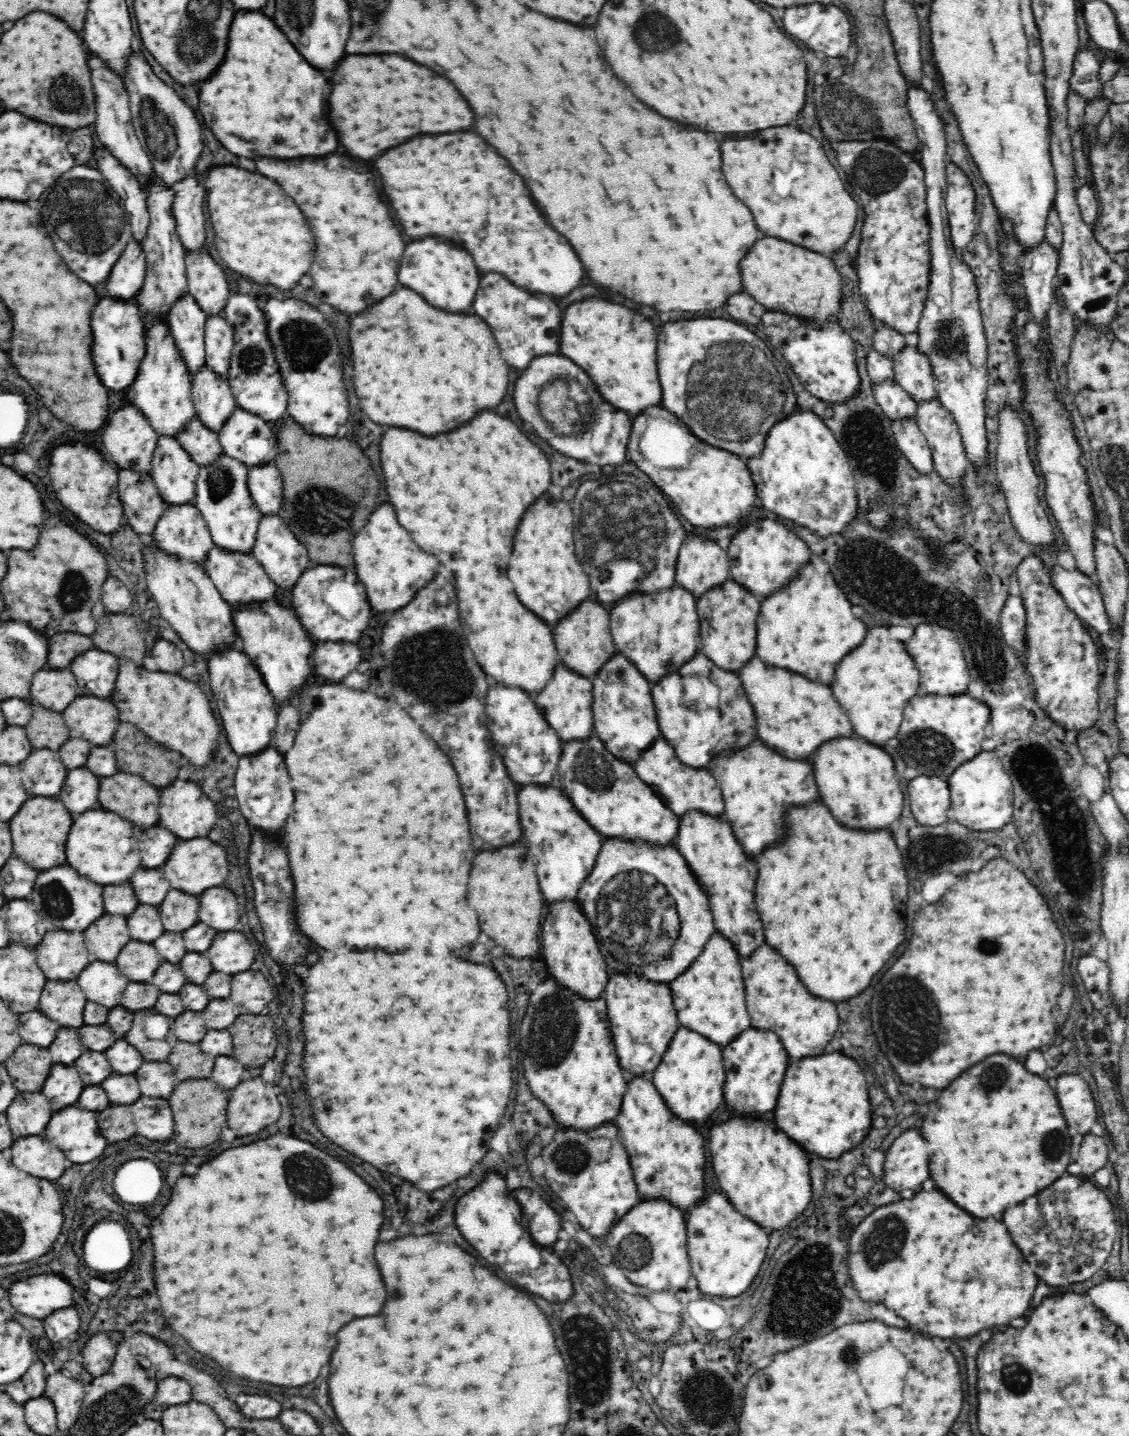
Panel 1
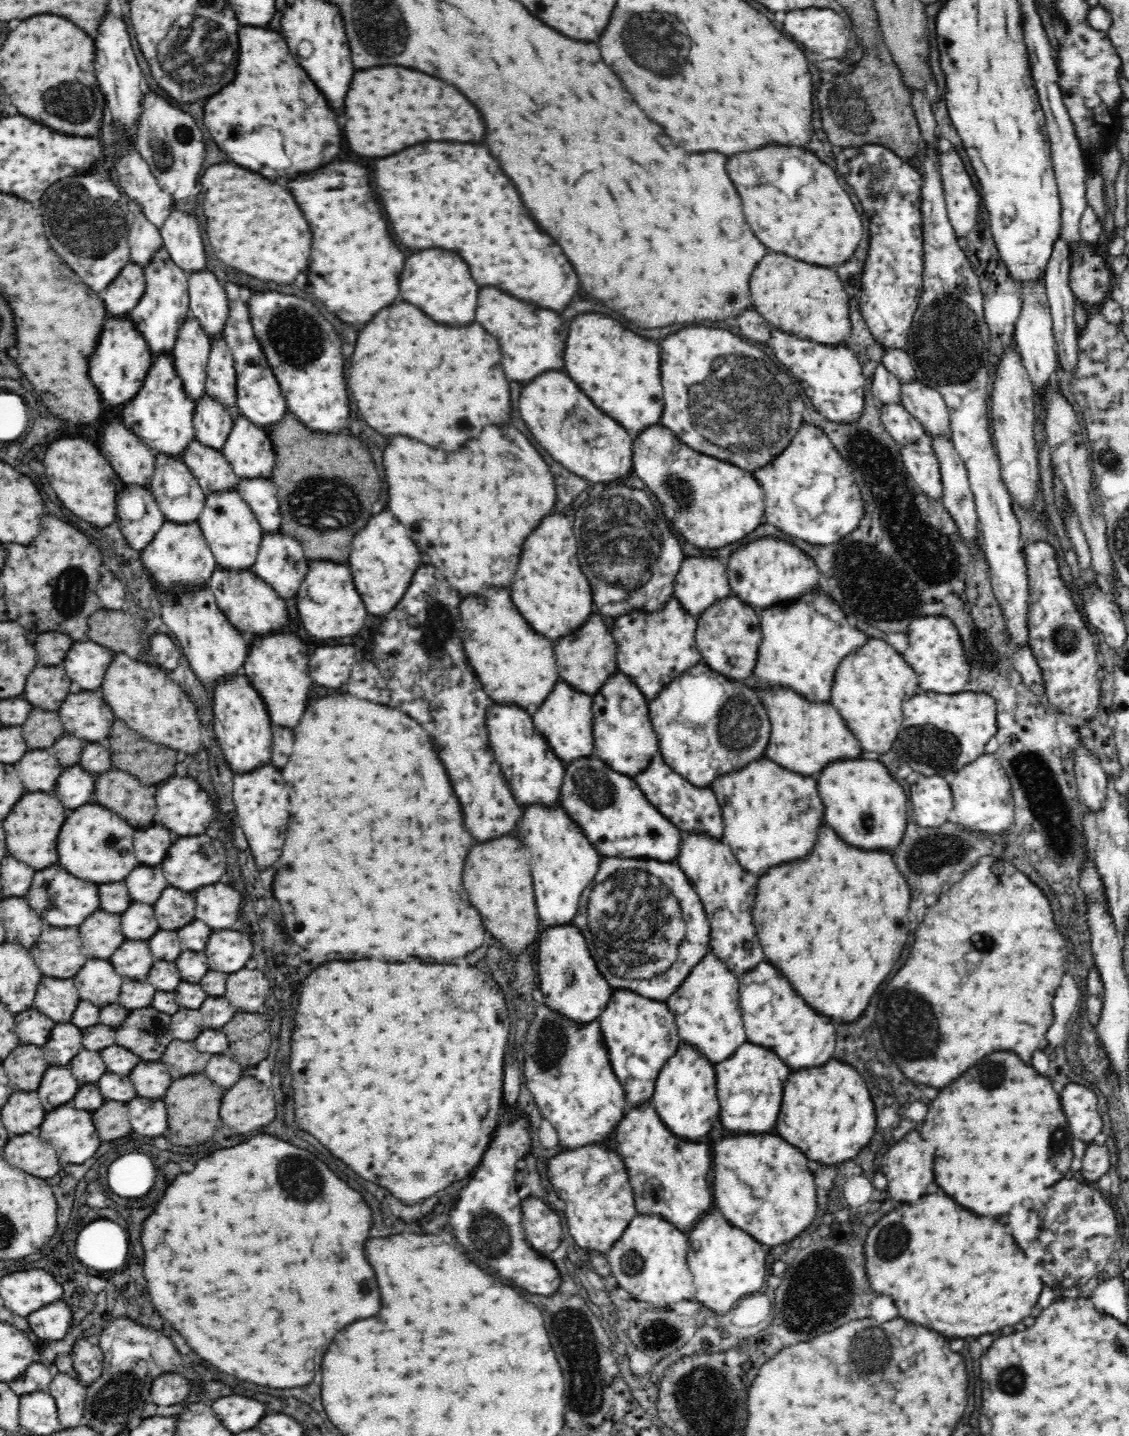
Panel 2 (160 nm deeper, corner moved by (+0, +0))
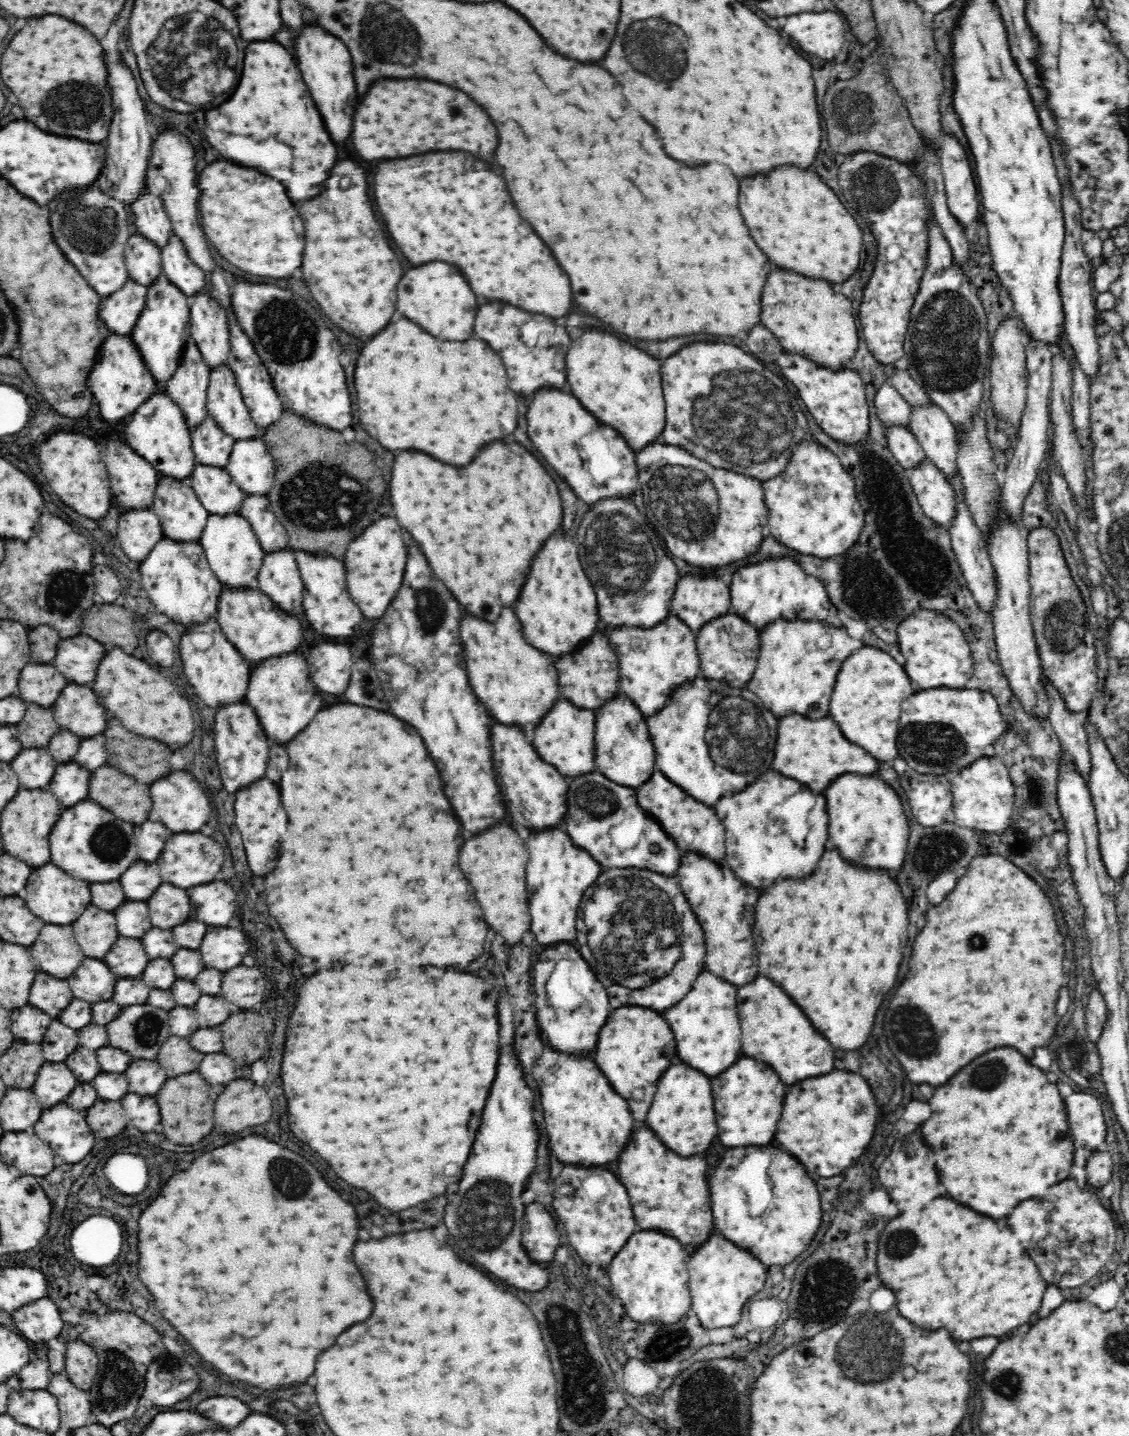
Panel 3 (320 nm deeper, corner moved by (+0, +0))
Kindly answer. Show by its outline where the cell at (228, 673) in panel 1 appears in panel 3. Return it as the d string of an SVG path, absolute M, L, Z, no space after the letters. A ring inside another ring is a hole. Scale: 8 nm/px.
M248 702L230 704L216 712L216 726L214 726L214 740L216 740L216 754L218 754L218 768L222 774L224 788L235 794L240 789L254 784L256 780L264 778L266 764L268 764L268 748L270 742L260 727L260 721L254 709Z

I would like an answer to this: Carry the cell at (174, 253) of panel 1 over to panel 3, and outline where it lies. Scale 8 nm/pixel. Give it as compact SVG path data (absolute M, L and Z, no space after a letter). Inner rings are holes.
M163 274L147 288L145 307L130 335L144 365L148 367L156 382L166 382L176 374L185 344L192 340L189 301L190 298L170 283Z

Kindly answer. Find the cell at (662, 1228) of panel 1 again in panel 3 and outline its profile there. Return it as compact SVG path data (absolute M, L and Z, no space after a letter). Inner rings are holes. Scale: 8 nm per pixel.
M636 1230L624 1248L614 1256L606 1272L612 1283L614 1296L627 1317L636 1322L678 1322L691 1310L688 1259L690 1249L676 1237L656 1231Z

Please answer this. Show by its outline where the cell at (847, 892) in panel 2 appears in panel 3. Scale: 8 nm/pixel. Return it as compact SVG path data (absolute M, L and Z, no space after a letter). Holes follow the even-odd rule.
M836 850L824 852L816 872L802 880L780 880L756 904L754 940L760 974L776 980L800 1004L812 1026L840 1050L856 1050L868 1042L884 996L896 986L908 940L908 904L886 870L862 870L842 860Z

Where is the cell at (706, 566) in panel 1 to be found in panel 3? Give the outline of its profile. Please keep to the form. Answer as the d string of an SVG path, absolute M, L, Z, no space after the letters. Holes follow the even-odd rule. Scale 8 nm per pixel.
M716 573L712 576L688 574L679 579L671 602L671 616L684 621L694 634L697 634L705 624L728 612L731 612L731 589L717 577Z

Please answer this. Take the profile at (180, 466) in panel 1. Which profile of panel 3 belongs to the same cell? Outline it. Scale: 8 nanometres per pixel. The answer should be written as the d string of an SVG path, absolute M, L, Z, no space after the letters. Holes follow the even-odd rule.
M160 477L158 481L151 509L160 519L162 536L168 540L180 541L180 543L198 543L201 540L209 514L189 482L188 479L178 481L172 477Z

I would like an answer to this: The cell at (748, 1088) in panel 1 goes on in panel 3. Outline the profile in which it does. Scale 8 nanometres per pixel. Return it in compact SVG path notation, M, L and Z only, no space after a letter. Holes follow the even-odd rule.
M741 1056L732 1068L712 1078L712 1092L718 1122L718 1140L722 1142L722 1146L766 1146L774 1140L786 1088L772 1068L752 1058Z

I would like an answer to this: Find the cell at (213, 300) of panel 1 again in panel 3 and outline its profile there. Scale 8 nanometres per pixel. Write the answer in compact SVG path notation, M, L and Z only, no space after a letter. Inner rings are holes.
M200 292L189 301L191 339L196 343L202 361L210 370L227 364L231 343L227 311L216 299Z

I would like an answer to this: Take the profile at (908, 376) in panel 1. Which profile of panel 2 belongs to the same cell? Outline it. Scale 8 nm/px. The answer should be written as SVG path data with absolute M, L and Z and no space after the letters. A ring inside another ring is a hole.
M917 380L901 384L901 404L925 432L925 439L951 436L951 420L948 405L936 389L928 388Z

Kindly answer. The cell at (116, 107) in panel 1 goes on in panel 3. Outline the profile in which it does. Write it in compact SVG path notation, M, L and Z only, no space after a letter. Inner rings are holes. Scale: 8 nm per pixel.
M146 188L141 197L131 204L131 212L135 214L136 234L152 241L158 249L162 250L168 244L173 232L162 199L152 195Z

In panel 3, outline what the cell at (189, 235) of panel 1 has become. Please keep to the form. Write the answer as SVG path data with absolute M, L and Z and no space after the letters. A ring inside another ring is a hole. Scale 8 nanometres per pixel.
M171 235L168 244L161 250L160 256L163 275L186 297L191 298L204 288L206 273L188 259L186 249L176 235Z

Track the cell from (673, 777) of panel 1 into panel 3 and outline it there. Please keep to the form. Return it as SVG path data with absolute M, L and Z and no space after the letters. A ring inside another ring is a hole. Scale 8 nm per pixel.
M655 770L652 776L637 788L636 797L640 807L646 811L653 820L656 820L662 829L668 833L676 843L682 854L698 852L699 856L708 856L710 860L722 862L725 854L725 826L716 814L714 808L708 808L697 802L692 796L686 796L676 784L668 780L660 771Z

